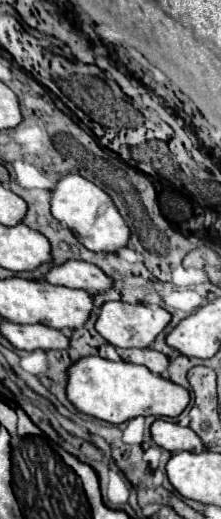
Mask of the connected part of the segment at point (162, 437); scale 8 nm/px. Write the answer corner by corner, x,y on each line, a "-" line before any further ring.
155,420
151,426
151,436
161,448
165,448
173,454
185,452
185,450
187,452
203,452
205,450
205,444
191,428
183,428
169,420

